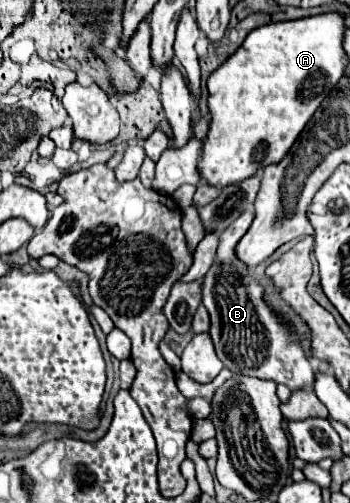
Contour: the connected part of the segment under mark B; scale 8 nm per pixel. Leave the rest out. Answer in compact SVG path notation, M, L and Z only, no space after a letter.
M245 211L229 229L221 233L217 259L203 279L203 305L211 317L209 335L213 339L217 357L231 373L269 379L287 385L291 391L313 389L315 373L307 355L299 347L295 333L285 327L269 307L265 307L261 301L263 289L253 281L253 275L247 275L249 269L245 269L245 265L241 265L241 261L235 257L235 245L247 233L253 217L255 215L251 211Z

